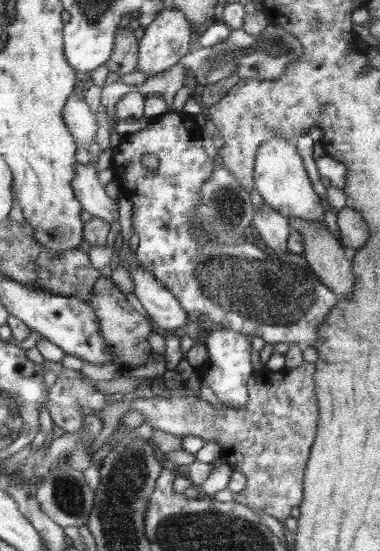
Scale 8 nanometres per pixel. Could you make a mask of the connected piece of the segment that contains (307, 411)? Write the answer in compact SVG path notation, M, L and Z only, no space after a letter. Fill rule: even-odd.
M306 361L294 369L284 367L273 372L264 367L254 371L249 380L249 400L241 408L212 408L200 396L196 398L182 381L177 390L165 390L161 396L134 399L131 409L142 413L144 421L154 430L180 438L198 436L205 442L218 443L222 457L228 457L234 470L246 477L246 487L234 501L284 524L292 509L304 501L306 465L317 437L320 405L317 404L314 375L316 365Z

